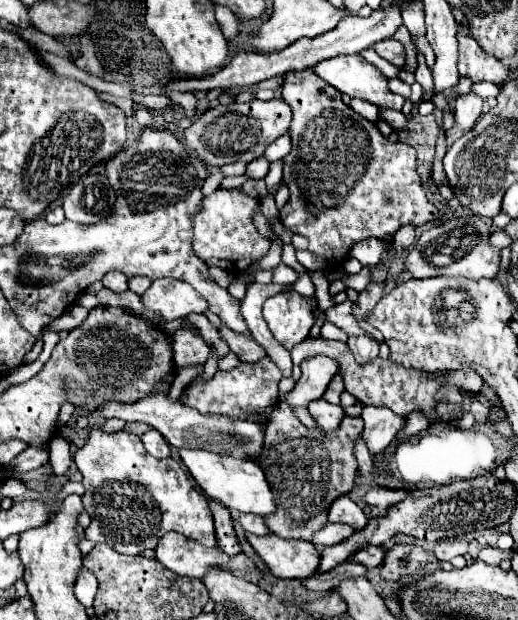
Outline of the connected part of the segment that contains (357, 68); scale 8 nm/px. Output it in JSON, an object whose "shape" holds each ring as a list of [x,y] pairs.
{"shape":[[[348,54],[348,56],[336,56],[334,60],[324,60],[322,64],[314,66],[314,72],[326,80],[328,84],[332,84],[336,90],[340,90],[342,94],[348,94],[350,98],[360,98],[366,100],[374,106],[380,108],[392,108],[392,110],[402,110],[404,98],[394,94],[388,88],[388,78],[372,64],[368,64],[360,54]]]}

